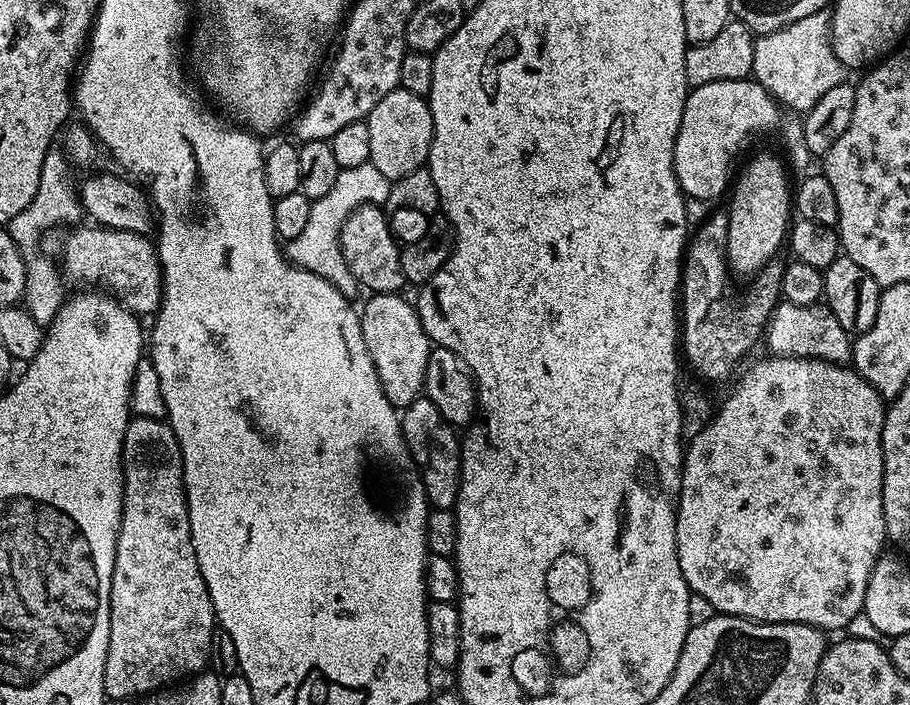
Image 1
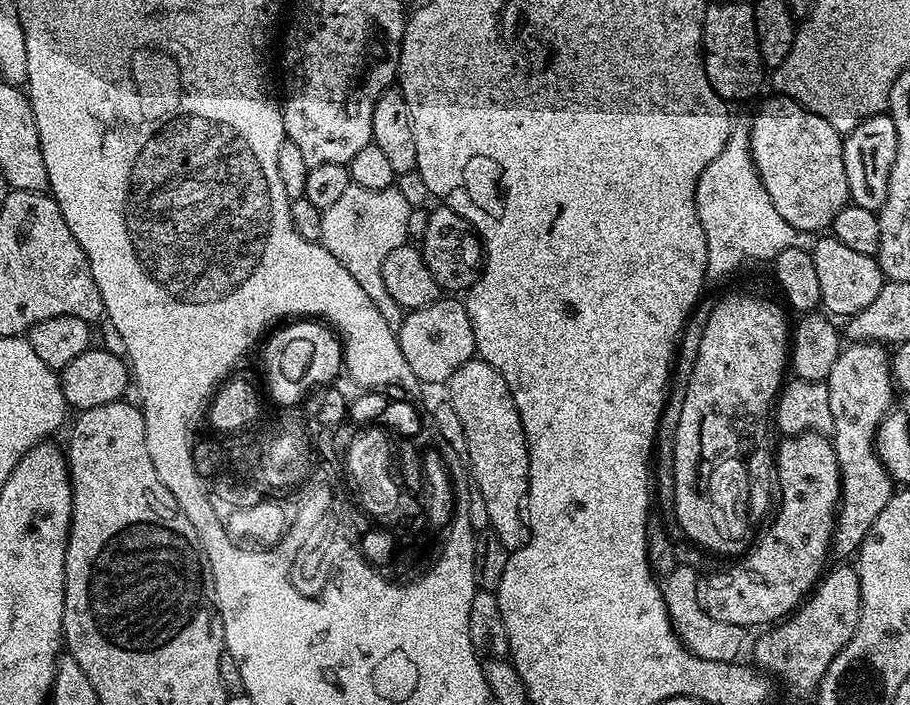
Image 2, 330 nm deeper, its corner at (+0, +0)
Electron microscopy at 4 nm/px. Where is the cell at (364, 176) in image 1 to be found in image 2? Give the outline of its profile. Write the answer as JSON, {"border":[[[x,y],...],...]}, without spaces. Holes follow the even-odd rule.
{"border":[[[349,186],[346,194],[342,194],[338,202],[334,202],[334,206],[323,209],[319,243],[330,250],[330,254],[334,254],[334,258],[338,258],[342,266],[346,266],[346,271],[354,277],[354,282],[358,282],[358,286],[362,286],[362,290],[370,294],[374,306],[378,306],[378,311],[382,313],[382,318],[386,318],[386,322],[395,329],[399,329],[406,312],[398,306],[398,302],[394,302],[394,298],[390,298],[382,282],[382,262],[386,262],[390,250],[409,243],[408,223],[412,209],[412,205],[406,202],[406,198],[402,198],[395,186],[381,192]]]}

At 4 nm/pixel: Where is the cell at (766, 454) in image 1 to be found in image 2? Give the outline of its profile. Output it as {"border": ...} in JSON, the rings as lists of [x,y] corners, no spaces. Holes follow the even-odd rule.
{"border":[[[803,432],[797,436],[784,436],[781,441],[780,449],[776,452],[780,509],[772,525],[765,530],[764,537],[757,544],[755,541],[751,545],[747,554],[729,563],[732,565],[725,572],[712,572],[708,577],[705,575],[697,586],[698,602],[711,618],[734,623],[747,630],[752,630],[755,624],[772,626],[785,619],[817,587],[825,571],[824,563],[830,560],[832,531],[836,529],[836,509],[840,507],[840,471],[831,439],[818,432]]]}

